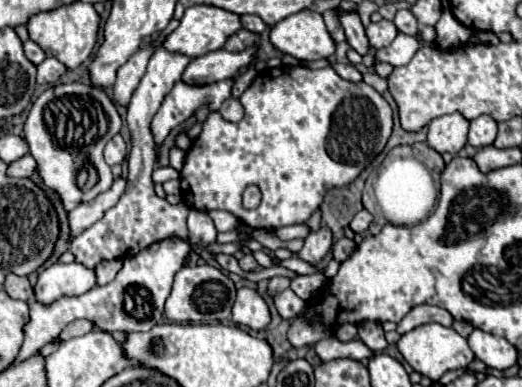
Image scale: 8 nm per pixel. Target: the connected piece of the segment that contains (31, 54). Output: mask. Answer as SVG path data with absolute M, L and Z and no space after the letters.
M25 41L25 43L23 43L23 51L25 51L25 57L27 57L31 63L35 63L35 65L39 65L39 63L45 59L43 49L41 49L39 45L35 45L33 41Z

